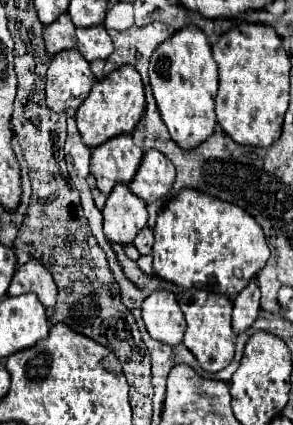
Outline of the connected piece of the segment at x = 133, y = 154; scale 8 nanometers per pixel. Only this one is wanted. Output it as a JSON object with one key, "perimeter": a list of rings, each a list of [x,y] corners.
{"perimeter":[[[130,134],[116,136],[92,150],[90,172],[96,178],[96,188],[102,194],[110,194],[116,184],[128,184],[140,162],[144,150],[134,144]]]}

